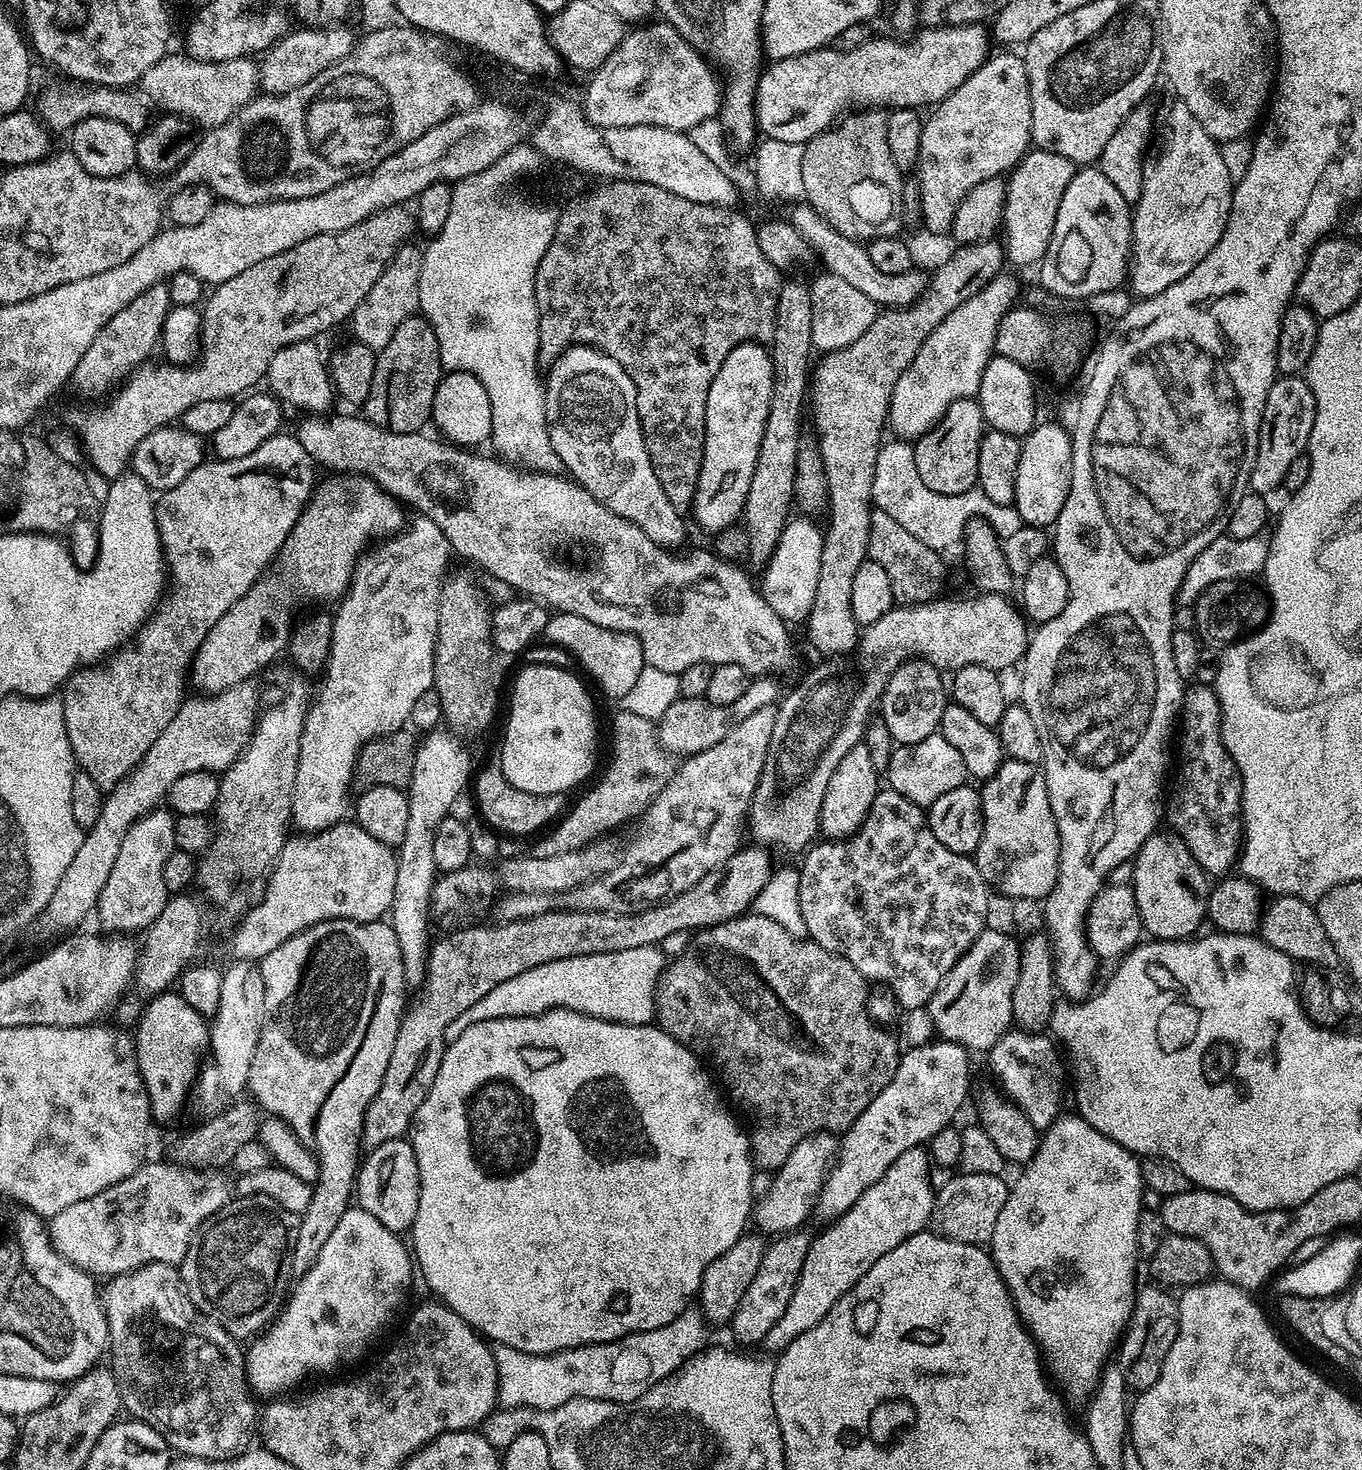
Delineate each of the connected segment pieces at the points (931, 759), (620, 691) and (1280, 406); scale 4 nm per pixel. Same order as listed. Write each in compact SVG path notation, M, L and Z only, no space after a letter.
M933 734L922 738L922 742L893 747L886 779L887 787L927 810L934 802L938 802L938 798L942 798L942 794L965 787L969 775L958 750L954 750L943 736Z
M557 612L549 615L543 639L565 648L582 667L588 671L587 679L597 684L610 699L623 701L624 695L634 687L634 681L644 669L642 646L634 634L618 630L606 630L606 626L594 626L587 618L578 618L578 614Z
M1277 375L1276 381L1270 386L1270 394L1266 394L1266 406L1264 407L1264 422L1260 437L1260 450L1256 453L1254 470L1250 474L1249 489L1261 494L1269 494L1277 487L1283 485L1286 472L1299 455L1307 453L1310 442L1310 430L1314 430L1314 418L1316 417L1316 403L1314 394L1310 390L1307 379L1303 375L1282 376Z

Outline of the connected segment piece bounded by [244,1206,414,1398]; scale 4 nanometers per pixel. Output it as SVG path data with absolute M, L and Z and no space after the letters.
M359 1206L348 1207L338 1227L322 1245L318 1258L314 1258L310 1270L295 1281L276 1319L247 1345L244 1372L248 1375L248 1387L257 1397L283 1397L311 1372L332 1372L343 1364L352 1364L383 1334L384 1327L403 1306L408 1288L410 1292L414 1284L414 1260L409 1245L400 1240L403 1239L397 1233L386 1230L374 1214Z

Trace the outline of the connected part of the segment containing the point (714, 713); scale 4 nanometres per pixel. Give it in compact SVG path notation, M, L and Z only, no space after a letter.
M772 678L753 679L746 694L742 694L738 702L730 702L730 706L714 706L709 700L701 697L676 700L674 706L670 706L670 710L666 710L666 714L662 714L658 722L661 746L676 758L687 758L702 750L710 750L710 746L718 746L718 742L722 742L722 738L726 738L726 734L730 734L730 730L738 726L742 718L750 718L754 710L773 707L781 699L782 691L780 692L774 681Z

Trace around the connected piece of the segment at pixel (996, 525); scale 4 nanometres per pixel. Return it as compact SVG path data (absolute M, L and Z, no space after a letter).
M885 441L875 459L873 505L909 531L912 539L942 552L963 539L965 527L980 519L992 526L1000 539L1024 527L1021 515L1013 505L994 503L979 488L960 495L942 495L926 486L919 477L914 461L914 446L907 441Z

